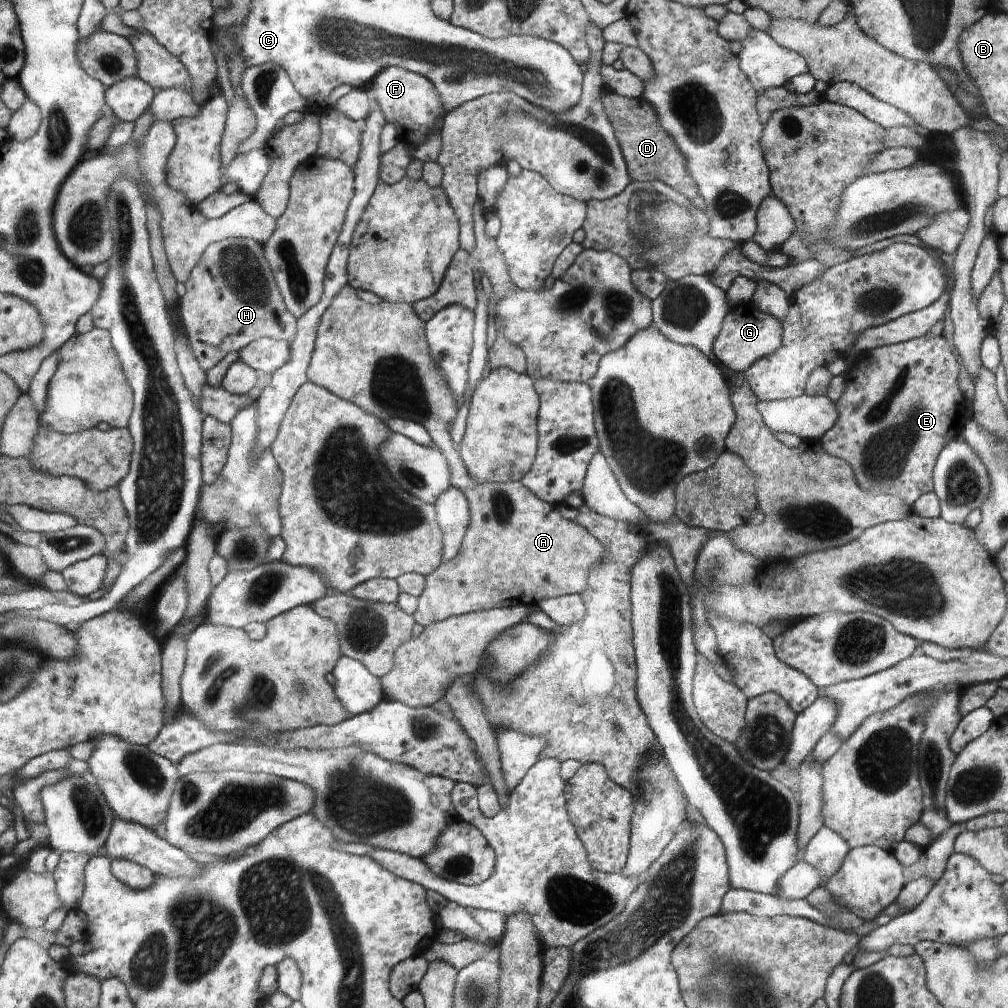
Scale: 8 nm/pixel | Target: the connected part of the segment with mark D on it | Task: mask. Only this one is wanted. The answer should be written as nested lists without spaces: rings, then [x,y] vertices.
[[[608,91],[602,99],[615,129],[616,140],[622,146],[632,181],[665,180],[669,185],[675,186],[680,192],[685,192],[691,197],[698,194],[697,182],[692,178],[691,168],[688,166],[688,156],[685,155],[684,149],[680,148],[679,140],[664,130],[658,113],[644,97],[628,98]]]

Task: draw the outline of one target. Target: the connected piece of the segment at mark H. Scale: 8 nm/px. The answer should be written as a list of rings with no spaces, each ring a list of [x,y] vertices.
[[[224,239],[218,243],[212,243],[208,246],[206,254],[203,258],[199,260],[199,263],[192,269],[188,280],[185,282],[186,292],[184,296],[180,298],[181,306],[181,318],[183,319],[183,326],[185,328],[185,334],[187,335],[187,342],[190,345],[191,351],[194,353],[198,364],[207,372],[213,366],[216,366],[229,352],[237,352],[241,348],[244,348],[247,344],[250,344],[253,340],[270,337],[276,340],[285,340],[290,344],[295,339],[297,333],[297,318],[288,312],[286,305],[284,304],[283,298],[278,292],[274,277],[272,276],[272,271],[268,266],[268,261],[265,259],[264,245],[257,243],[252,239]]]

